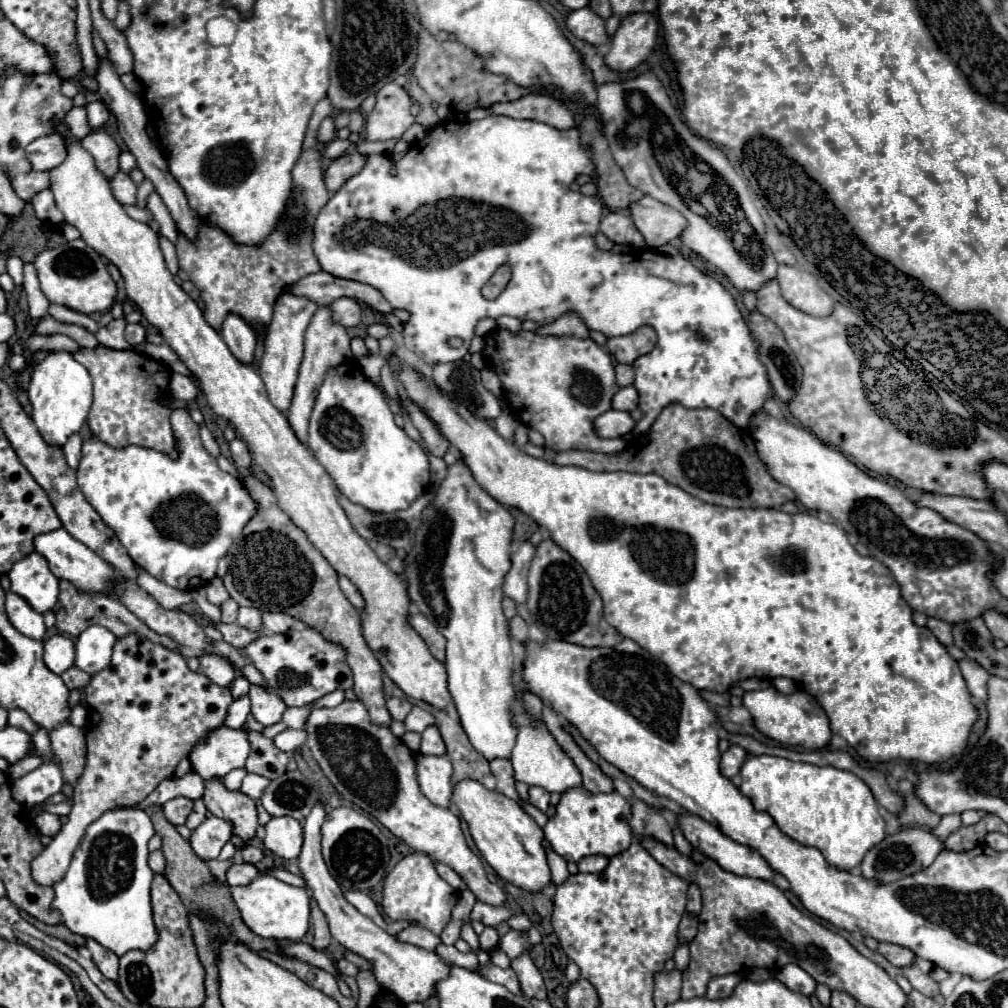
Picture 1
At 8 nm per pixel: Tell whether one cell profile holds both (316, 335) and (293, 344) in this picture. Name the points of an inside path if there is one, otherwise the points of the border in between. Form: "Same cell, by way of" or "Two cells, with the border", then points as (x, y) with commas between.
Two cells, with the border (293, 399), (296, 380), (298, 379), (299, 369), (304, 357), (304, 336), (307, 332), (308, 324), (311, 323), (312, 316), (315, 315), (320, 306)

